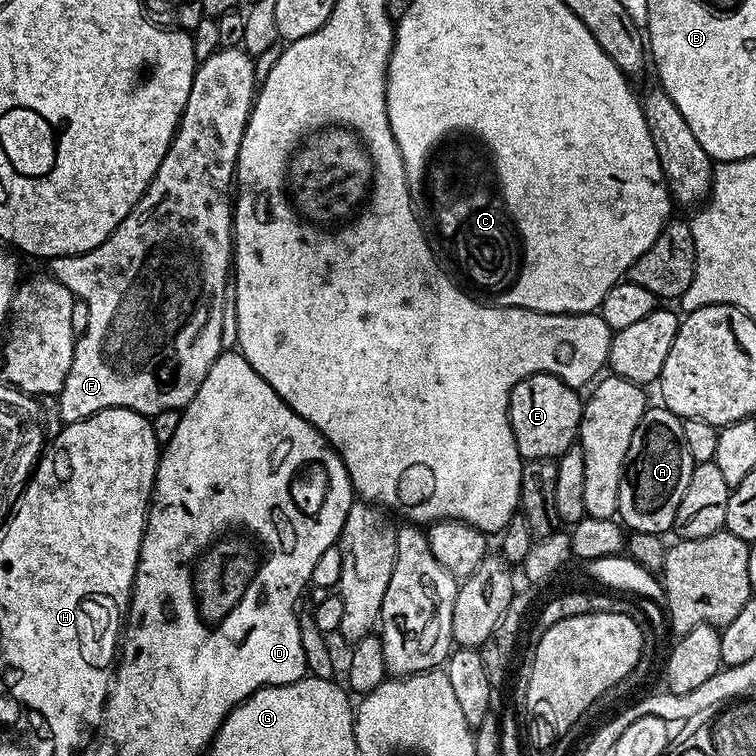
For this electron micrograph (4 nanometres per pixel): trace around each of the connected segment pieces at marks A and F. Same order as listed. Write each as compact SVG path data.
M663 406L648 407L638 422L638 430L634 430L634 438L630 438L628 462L620 480L618 516L623 527L632 532L671 533L692 466L684 441L684 420Z
M243 47L220 48L212 56L197 63L194 82L190 86L190 94L186 98L184 113L180 115L180 125L176 127L176 134L172 137L172 144L156 171L156 177L148 184L144 196L132 208L132 213L126 217L118 227L94 250L77 252L75 256L51 257L51 275L56 277L62 286L71 290L77 301L88 300L88 321L84 324L84 332L79 333L74 358L70 362L70 374L66 374L66 382L58 394L60 400L60 416L64 424L73 424L79 420L86 420L96 412L107 408L129 408L138 414L149 418L158 415L162 410L171 408L182 410L187 406L194 394L198 394L198 386L202 386L202 378L214 366L225 347L223 324L224 301L230 292L230 269L234 264L234 204L228 201L228 187L233 187L234 177L238 172L238 161L241 159L240 147L245 147L246 133L250 128L250 117L253 115L252 91L258 85L256 66L253 57L244 51Z

